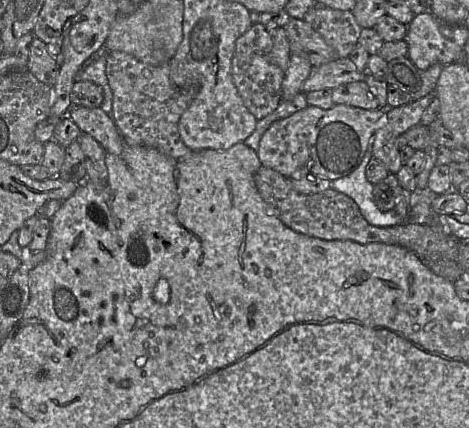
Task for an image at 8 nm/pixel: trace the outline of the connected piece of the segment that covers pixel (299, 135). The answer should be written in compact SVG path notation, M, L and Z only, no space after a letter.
M335 104L330 109L308 105L295 114L275 121L261 137L257 155L263 166L289 179L299 177L327 178L334 181L353 172L365 153L372 149L376 131L386 117L382 108L361 109Z

